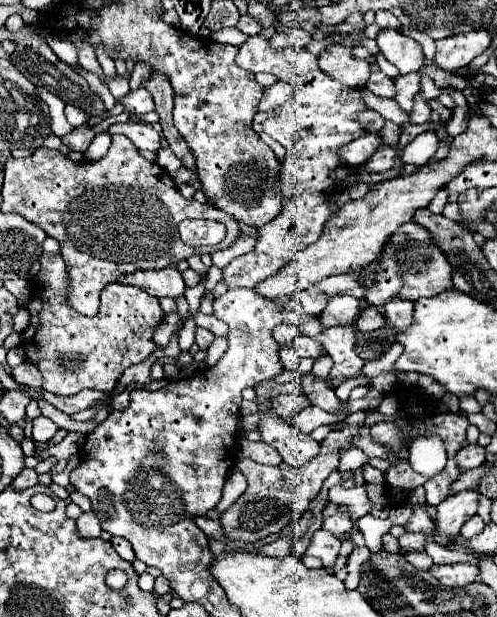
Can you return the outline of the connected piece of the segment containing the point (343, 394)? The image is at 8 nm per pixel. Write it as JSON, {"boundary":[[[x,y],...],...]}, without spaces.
{"boundary":[[[361,376],[361,378],[355,378],[355,380],[347,380],[347,382],[335,388],[335,394],[342,402],[345,402],[349,398],[349,392],[361,386],[361,384],[371,384],[371,378],[369,376]]]}

